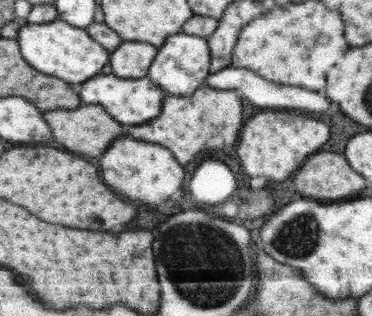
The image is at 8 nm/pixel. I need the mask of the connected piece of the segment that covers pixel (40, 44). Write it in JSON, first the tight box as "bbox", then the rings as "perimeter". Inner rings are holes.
{"bbox":[17,18,111,86],"perimeter":[[[59,18],[43,24],[26,23],[19,29],[17,41],[20,53],[37,70],[76,86],[101,74],[111,56],[111,52],[93,39],[88,31]]]}

